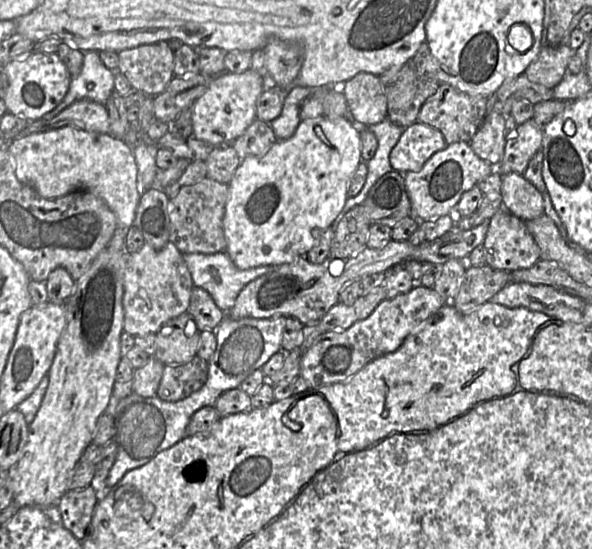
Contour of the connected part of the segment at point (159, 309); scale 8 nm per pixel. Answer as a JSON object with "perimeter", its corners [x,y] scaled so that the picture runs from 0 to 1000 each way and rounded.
{"perimeter":[[[287,439],[270,455],[245,441],[236,455],[221,461],[213,477],[208,519],[208,601],[226,614],[264,608],[280,587],[316,568],[328,523],[307,461]]]}

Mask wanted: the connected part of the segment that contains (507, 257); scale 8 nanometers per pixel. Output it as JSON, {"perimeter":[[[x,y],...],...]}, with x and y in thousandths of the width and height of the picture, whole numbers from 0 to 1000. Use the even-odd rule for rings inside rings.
{"perimeter":[[[850,379],[828,397],[818,450],[819,483],[836,492],[867,495],[890,490],[914,472],[912,452],[889,403]]]}

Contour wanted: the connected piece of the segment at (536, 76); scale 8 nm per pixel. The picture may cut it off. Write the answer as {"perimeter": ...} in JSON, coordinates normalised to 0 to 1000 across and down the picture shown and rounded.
{"perimeter":[[[921,82],[912,89],[907,106],[890,122],[887,137],[902,151],[936,162],[958,131],[963,106],[971,91],[961,84]]]}

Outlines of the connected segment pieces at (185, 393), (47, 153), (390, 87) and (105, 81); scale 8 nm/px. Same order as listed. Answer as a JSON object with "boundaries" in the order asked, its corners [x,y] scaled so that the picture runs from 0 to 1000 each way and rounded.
{"boundaries":[[[[333,647],[307,665],[279,665],[264,721],[284,732],[307,729],[334,712],[351,687],[351,659]]],[[[108,230],[29,250],[14,259],[14,275],[24,288],[29,326],[54,341],[73,361],[98,361],[125,348],[149,348],[182,373],[194,390],[201,413],[220,415],[225,410],[238,361],[231,342],[233,308],[223,273],[208,257],[184,244]]],[[[721,75],[711,80],[703,98],[674,129],[649,133],[640,140],[652,169],[655,215],[677,231],[691,231],[706,220],[715,189],[745,155],[738,142],[738,117]]],[[[139,93],[140,118],[135,133],[123,140],[105,184],[68,217],[86,217],[130,182],[152,180],[177,191],[194,160],[193,140],[198,128],[182,126],[167,104],[169,93]]]]}

